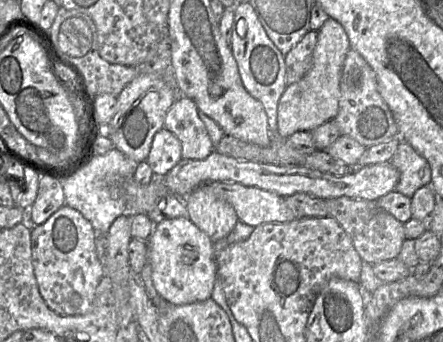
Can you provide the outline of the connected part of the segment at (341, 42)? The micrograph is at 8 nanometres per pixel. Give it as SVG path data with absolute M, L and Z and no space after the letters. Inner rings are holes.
M328 18L317 31L317 42L313 50L310 69L299 81L287 85L279 99L277 131L282 138L288 138L297 131L312 131L337 115L340 77L349 49L349 39L342 25Z

